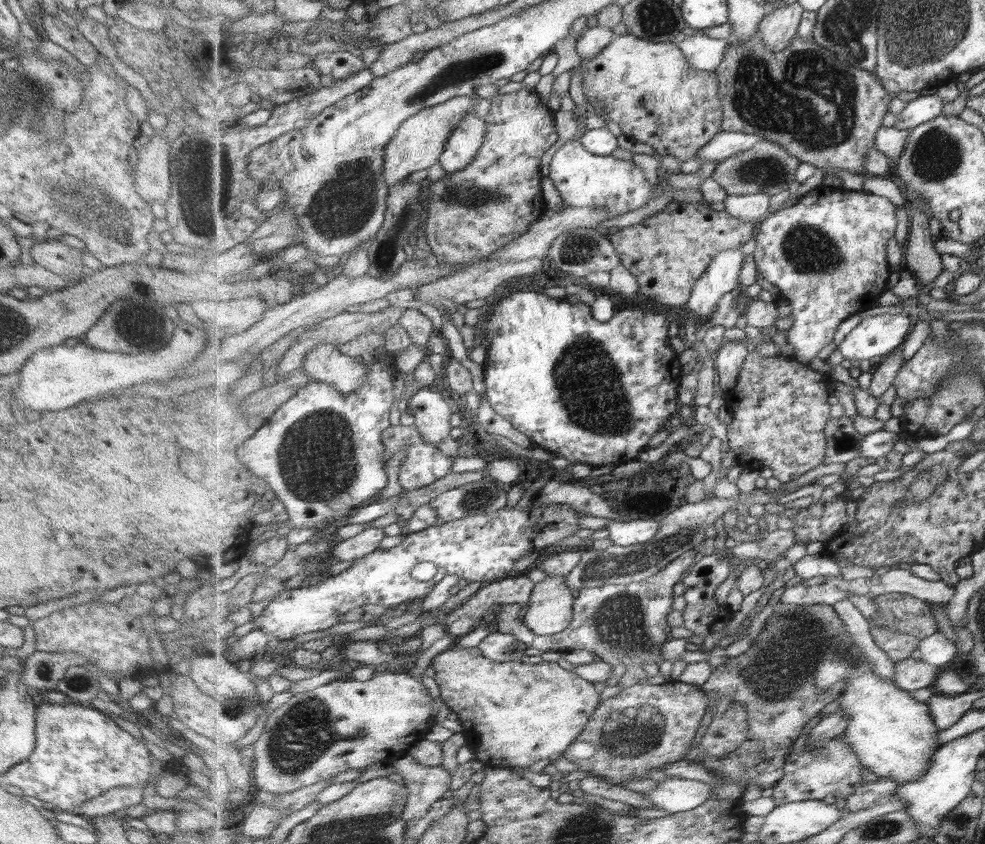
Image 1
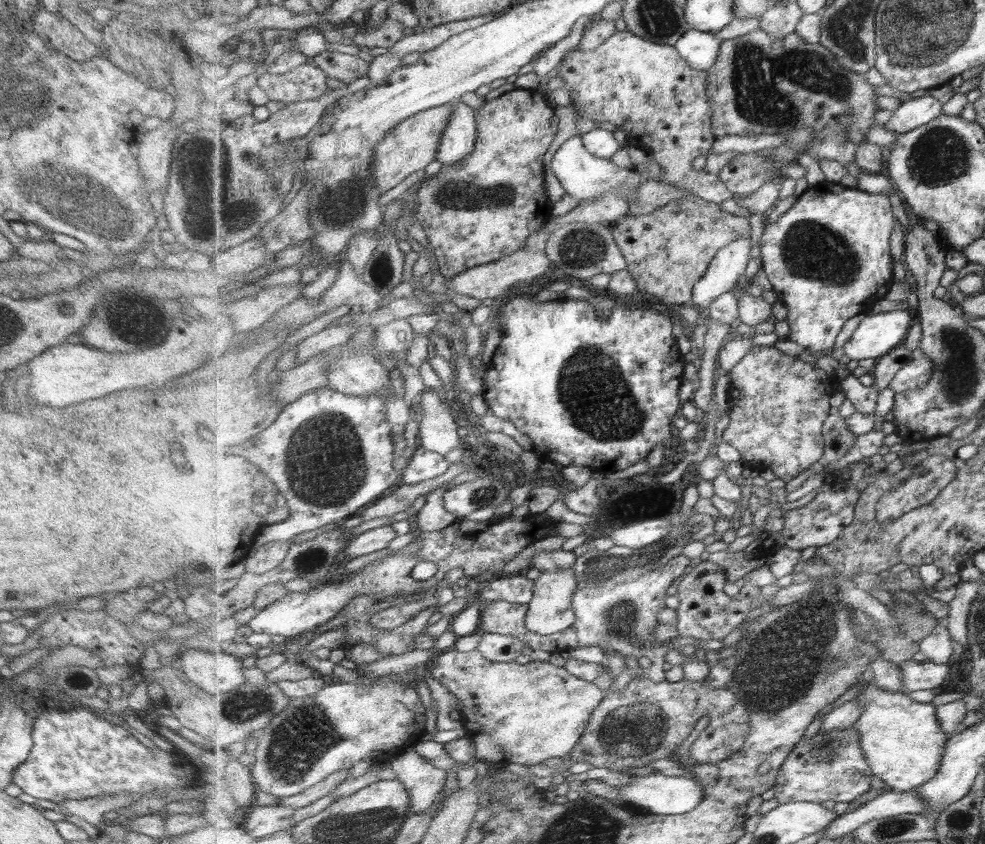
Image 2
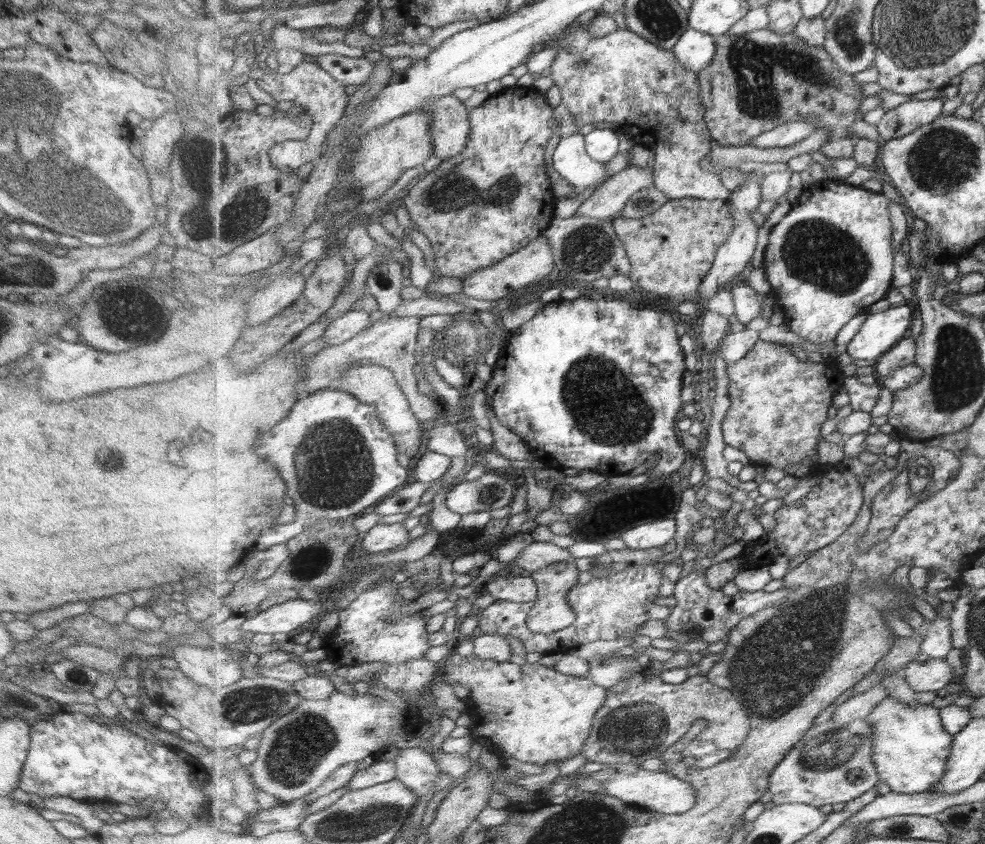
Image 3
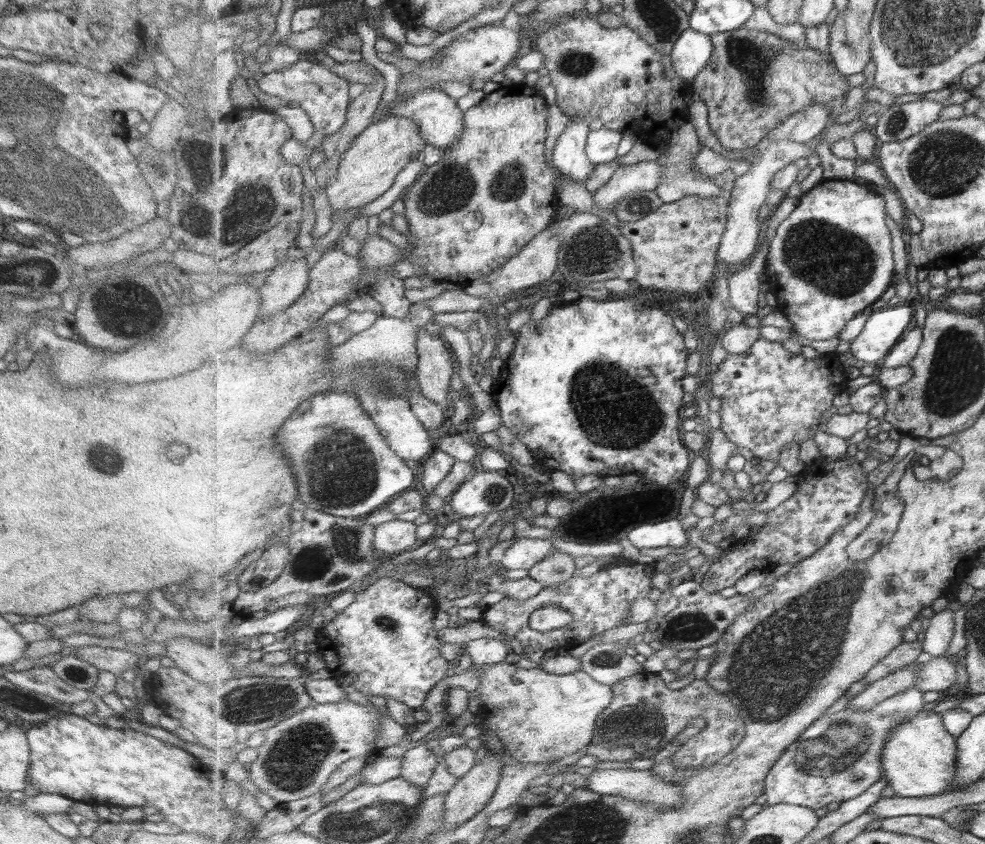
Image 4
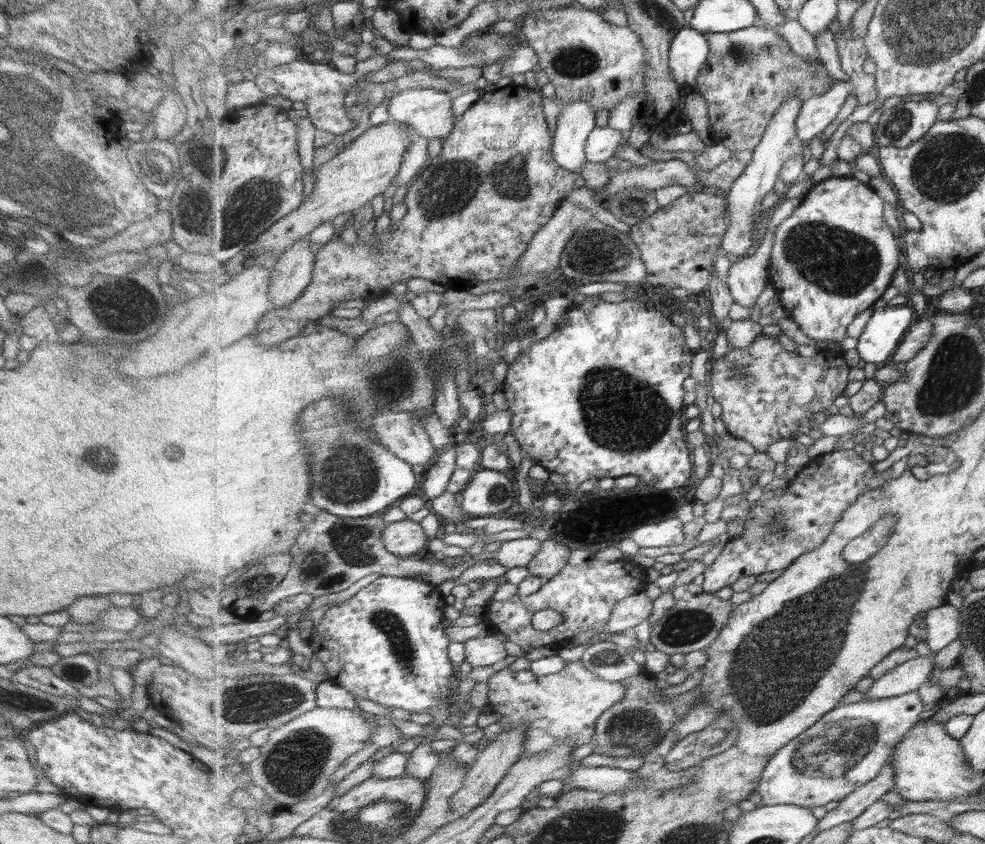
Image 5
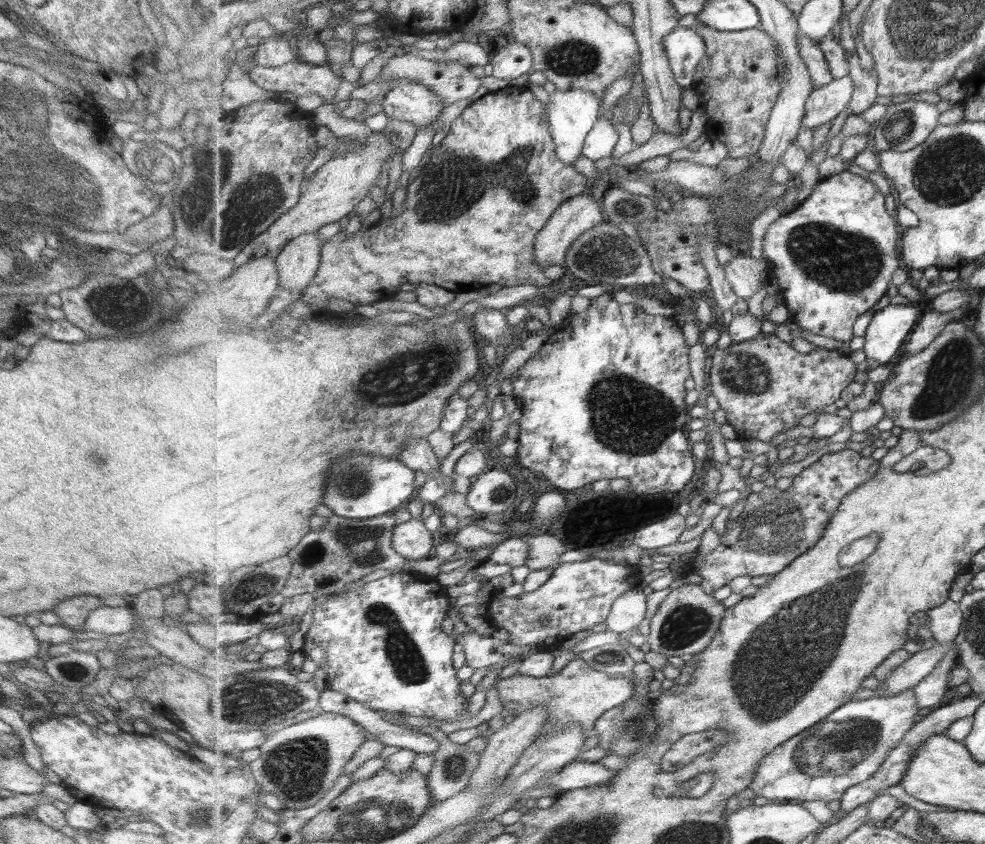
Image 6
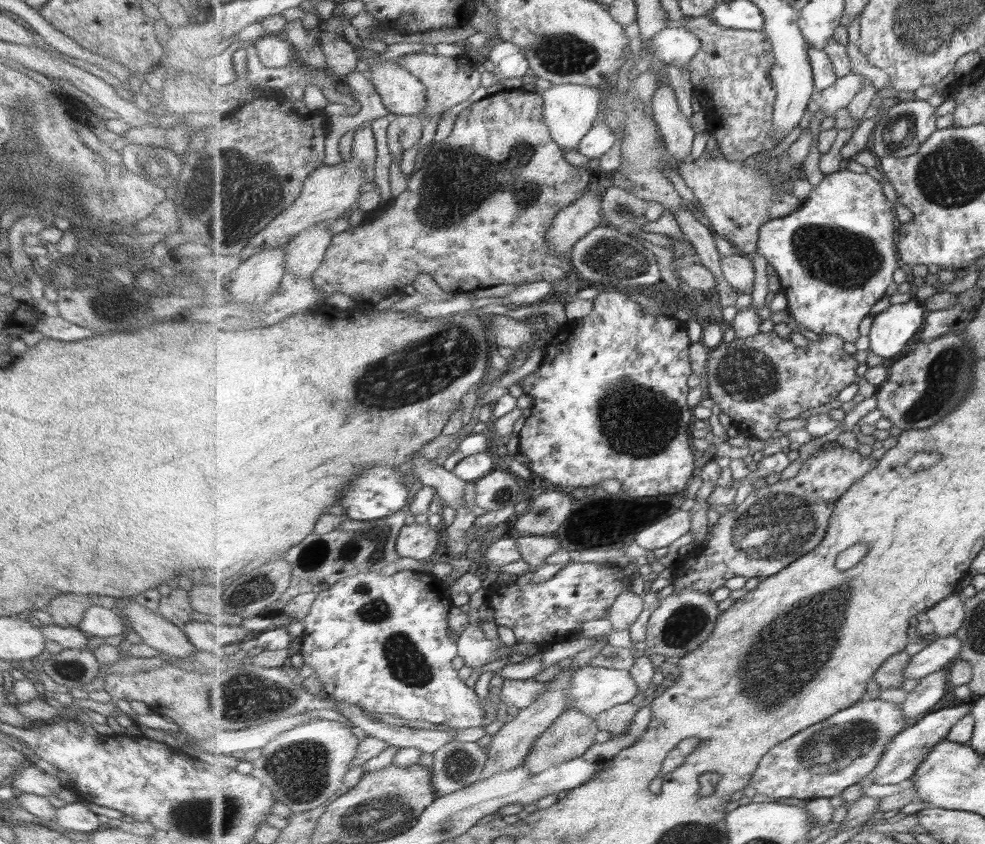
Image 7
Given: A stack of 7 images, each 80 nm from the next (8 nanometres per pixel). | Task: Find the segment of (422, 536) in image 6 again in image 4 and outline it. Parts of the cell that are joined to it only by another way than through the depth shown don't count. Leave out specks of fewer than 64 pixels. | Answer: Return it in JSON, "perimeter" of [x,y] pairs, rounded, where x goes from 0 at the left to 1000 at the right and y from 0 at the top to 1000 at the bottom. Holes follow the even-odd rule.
{"perimeter":[[[399,615],[382,623],[380,648],[397,659],[418,652],[427,642],[423,639],[423,623],[419,617]]]}

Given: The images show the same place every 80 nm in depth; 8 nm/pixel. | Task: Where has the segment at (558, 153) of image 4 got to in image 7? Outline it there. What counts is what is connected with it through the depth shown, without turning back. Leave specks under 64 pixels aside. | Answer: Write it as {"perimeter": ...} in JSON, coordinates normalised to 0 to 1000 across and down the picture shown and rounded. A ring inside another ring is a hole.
{"perimeter":[[[562,100],[550,111],[553,143],[560,155],[560,165],[569,171],[572,182],[587,175],[609,139],[613,118],[612,105],[589,100]]]}

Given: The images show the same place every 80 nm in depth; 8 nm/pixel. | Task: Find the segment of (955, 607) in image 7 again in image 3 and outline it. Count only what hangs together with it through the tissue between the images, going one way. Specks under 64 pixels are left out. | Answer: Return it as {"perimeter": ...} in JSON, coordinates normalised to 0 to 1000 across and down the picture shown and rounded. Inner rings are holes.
{"perimeter":[[[950,731],[938,746],[940,755],[936,763],[936,774],[943,781],[961,780],[969,767],[964,731]]]}

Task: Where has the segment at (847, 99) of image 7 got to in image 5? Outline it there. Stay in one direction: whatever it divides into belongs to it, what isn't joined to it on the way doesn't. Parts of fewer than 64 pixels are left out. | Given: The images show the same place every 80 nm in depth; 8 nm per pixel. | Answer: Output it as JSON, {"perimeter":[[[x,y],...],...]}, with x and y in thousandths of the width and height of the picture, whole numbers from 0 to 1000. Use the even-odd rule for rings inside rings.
{"perimeter":[[[851,95],[836,111],[818,118],[814,123],[811,140],[807,143],[809,161],[817,169],[831,161],[844,145],[848,143],[862,111],[865,111],[863,96]]]}

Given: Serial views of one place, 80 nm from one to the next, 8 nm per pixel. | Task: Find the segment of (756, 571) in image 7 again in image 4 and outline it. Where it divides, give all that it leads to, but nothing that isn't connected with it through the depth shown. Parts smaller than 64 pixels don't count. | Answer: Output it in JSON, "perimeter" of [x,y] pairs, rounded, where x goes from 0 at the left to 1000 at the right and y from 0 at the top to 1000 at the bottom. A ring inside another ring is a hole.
{"perimeter":[[[832,540],[808,565],[809,579],[801,591],[783,605],[777,605],[778,617],[768,623],[772,629],[764,637],[740,649],[741,654],[725,666],[715,680],[713,693],[722,701],[732,701],[760,678],[769,674],[783,677],[793,668],[810,667],[832,653],[855,626],[870,610],[883,579],[882,562],[876,562],[874,547],[858,540],[852,546],[842,546]],[[922,544],[913,547],[896,573],[888,579],[886,602],[888,614],[884,621],[861,648],[864,664],[873,665],[884,661],[896,647],[906,642],[912,629],[918,604],[919,594],[914,589],[913,573],[921,558]]]}

